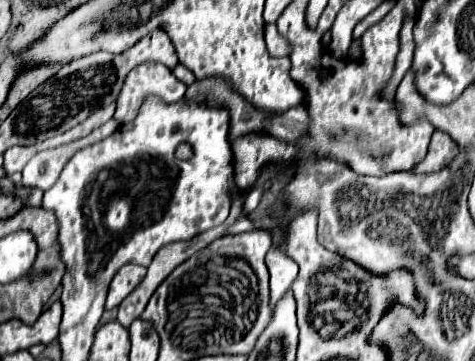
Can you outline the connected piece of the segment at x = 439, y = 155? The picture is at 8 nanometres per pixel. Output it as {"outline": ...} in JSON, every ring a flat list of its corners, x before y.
{"outline":[[435,131,431,135,431,143,429,143,429,151,425,155,425,159,421,163,417,163,417,167,409,169,409,173,417,173,417,175,429,175,429,173,437,173,443,167,447,167,455,157,457,157,459,147,453,143,453,137,443,133,443,131]]}

